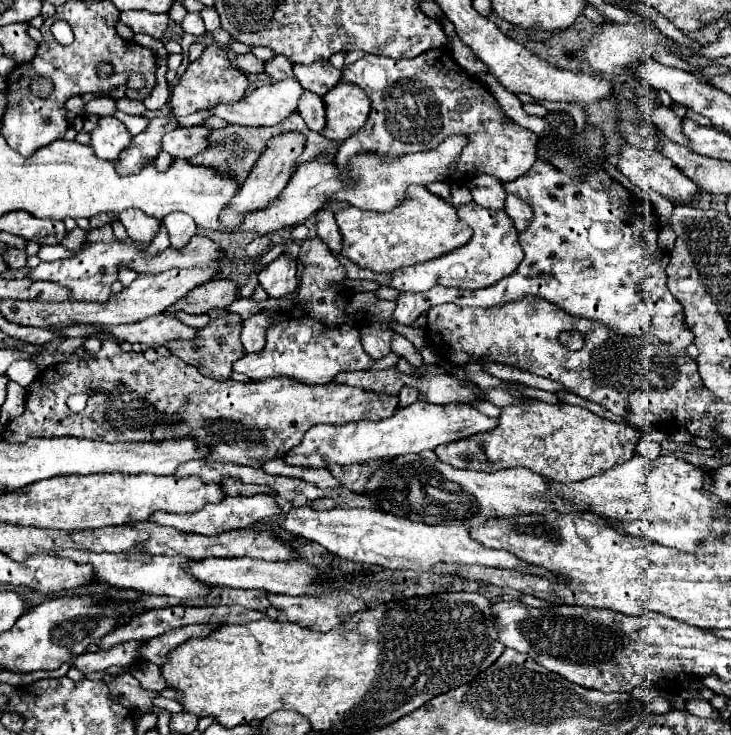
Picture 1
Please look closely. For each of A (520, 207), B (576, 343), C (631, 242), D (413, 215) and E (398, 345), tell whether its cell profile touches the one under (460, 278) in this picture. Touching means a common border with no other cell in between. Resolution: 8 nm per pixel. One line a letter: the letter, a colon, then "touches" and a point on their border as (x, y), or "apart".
A: touches (511, 219)
B: apart
C: touches (477, 288)
D: touches (445, 253)
E: apart

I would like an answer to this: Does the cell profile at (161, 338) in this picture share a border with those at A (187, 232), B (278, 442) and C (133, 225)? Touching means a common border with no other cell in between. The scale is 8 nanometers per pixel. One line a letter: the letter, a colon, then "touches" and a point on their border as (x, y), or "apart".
A: apart
B: touches (114, 339)
C: apart

